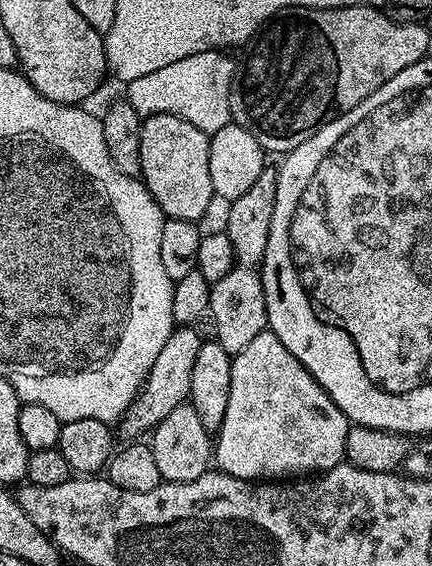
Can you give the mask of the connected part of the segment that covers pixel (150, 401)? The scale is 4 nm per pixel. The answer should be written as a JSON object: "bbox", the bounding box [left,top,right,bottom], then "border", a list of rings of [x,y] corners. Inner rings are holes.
{"bbox":[118,327,202,443],"border":[[[192,327],[173,328],[170,339],[164,341],[162,351],[158,351],[158,359],[148,372],[148,378],[144,381],[144,387],[138,396],[132,400],[132,406],[124,412],[124,416],[118,422],[118,433],[125,438],[125,442],[132,443],[143,435],[151,434],[174,407],[185,404],[190,398],[190,378],[194,376],[194,362],[198,355],[198,347],[202,343],[202,337],[196,334]]]}

